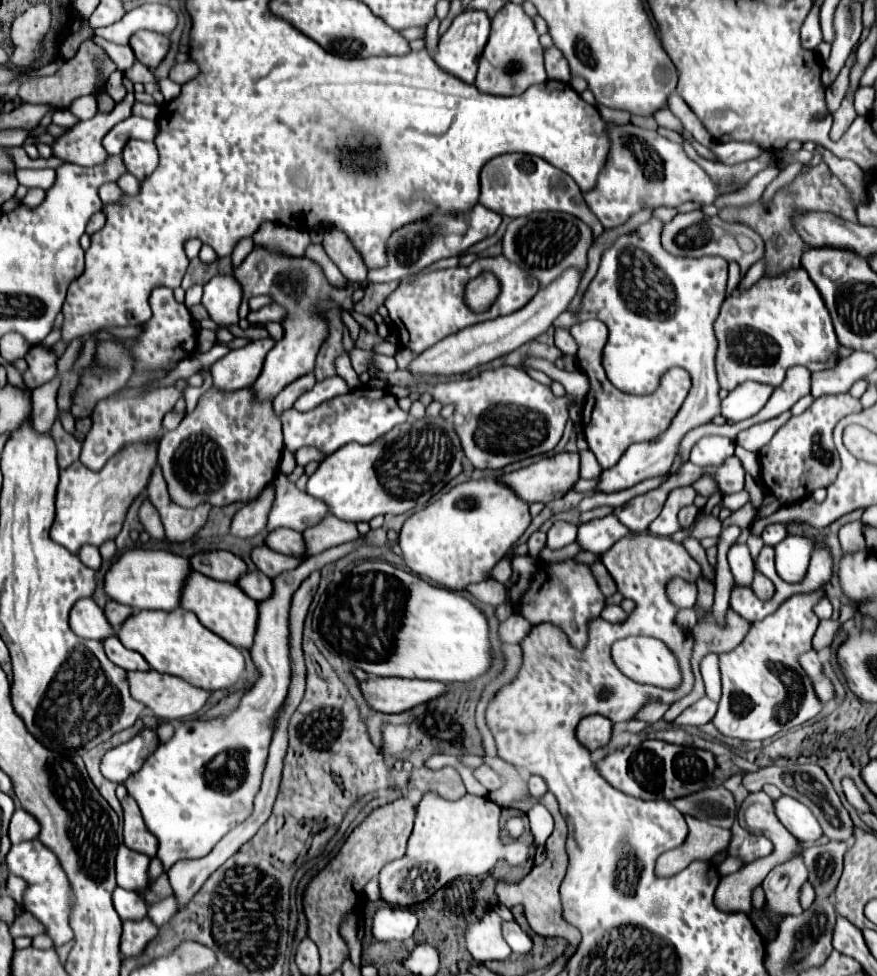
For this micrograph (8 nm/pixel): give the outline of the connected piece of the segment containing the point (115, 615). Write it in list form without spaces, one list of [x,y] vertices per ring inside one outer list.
[[[109,601],[103,611],[105,611],[105,617],[107,617],[107,621],[111,623],[111,627],[113,627],[115,631],[117,631],[117,629],[121,627],[121,623],[133,613],[131,607],[121,605],[121,603],[115,603],[115,601]]]

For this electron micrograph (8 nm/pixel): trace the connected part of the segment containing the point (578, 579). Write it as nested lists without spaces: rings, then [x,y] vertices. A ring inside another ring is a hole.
[[[565,559],[559,563],[541,563],[535,571],[535,579],[531,577],[531,589],[527,589],[513,605],[515,613],[523,615],[531,625],[551,623],[559,627],[569,637],[569,643],[579,651],[587,645],[589,623],[601,615],[603,607],[605,595],[601,593],[589,565],[581,565],[575,559]]]

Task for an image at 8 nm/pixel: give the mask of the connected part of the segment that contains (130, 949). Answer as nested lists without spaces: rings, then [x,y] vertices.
[[[145,917],[139,923],[125,921],[123,923],[123,935],[121,935],[121,955],[123,957],[139,957],[149,941],[157,937],[157,927]]]

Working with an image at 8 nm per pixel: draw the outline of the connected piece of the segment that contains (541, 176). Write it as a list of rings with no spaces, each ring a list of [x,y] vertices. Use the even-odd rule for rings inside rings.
[[[507,153],[507,155],[499,155],[491,159],[481,171],[479,203],[483,203],[487,209],[499,215],[507,215],[513,219],[531,215],[535,211],[563,211],[563,213],[571,213],[583,219],[593,229],[595,237],[603,233],[603,225],[593,215],[593,211],[587,207],[577,183],[569,175],[565,175],[565,181],[563,181],[563,171],[555,169],[545,159],[533,157],[533,155]]]

